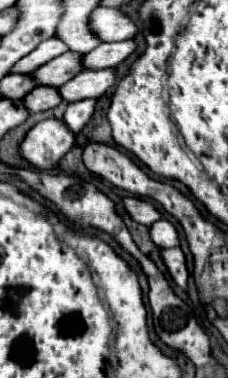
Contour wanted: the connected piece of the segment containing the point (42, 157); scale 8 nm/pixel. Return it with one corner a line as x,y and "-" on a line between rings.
50,118
38,122
24,138
20,152
38,170
54,168
74,146
76,134
64,120

